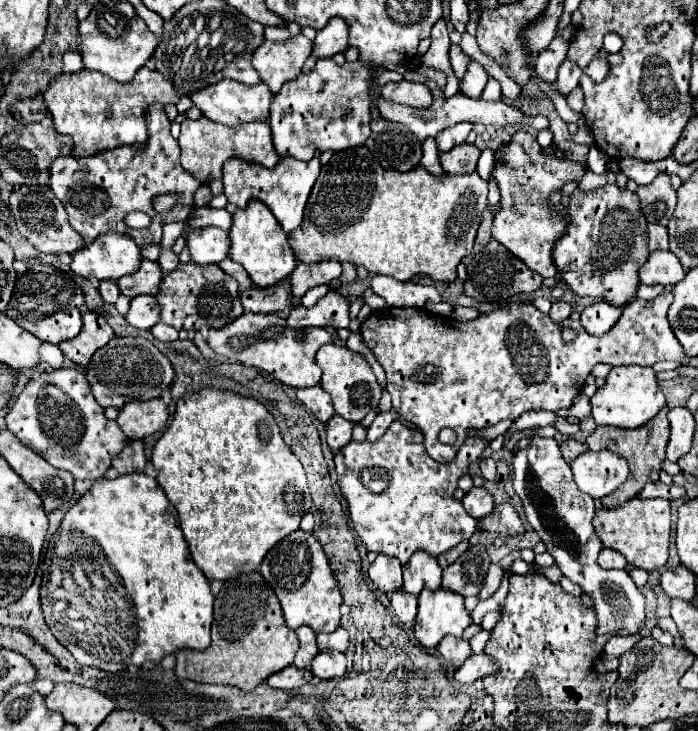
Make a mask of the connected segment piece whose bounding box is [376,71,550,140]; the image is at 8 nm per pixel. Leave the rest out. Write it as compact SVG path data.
M417 71L406 72L404 79L422 82L429 86L434 98L430 108L410 108L410 106L404 106L404 104L394 104L394 102L388 102L388 100L382 98L382 96L376 98L376 106L378 106L378 112L380 112L382 118L392 120L392 122L400 122L400 124L408 126L408 130L410 130L416 138L420 138L420 140L424 140L424 138L428 138L428 136L434 138L440 130L444 130L444 128L448 128L448 126L454 126L454 124L458 124L458 122L464 122L464 120L474 122L474 124L476 124L476 122L478 122L478 124L486 124L486 126L506 126L506 124L518 122L518 124L530 124L530 126L534 126L536 130L542 130L542 128L548 128L548 126L550 126L546 116L540 116L540 114L538 114L538 116L522 114L520 110L516 110L516 108L512 108L512 106L508 106L508 104L504 104L504 102L500 102L500 100L498 100L498 102L488 102L488 100L484 100L484 98L470 98L470 96L464 96L464 94L460 94L460 92L454 94L452 98L446 98L444 92L438 88L438 84L424 77Z

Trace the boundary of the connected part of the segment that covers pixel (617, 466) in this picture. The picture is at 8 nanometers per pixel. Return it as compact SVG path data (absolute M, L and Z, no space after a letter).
M586 450L570 464L576 486L592 498L604 498L614 492L630 474L626 458L612 450Z

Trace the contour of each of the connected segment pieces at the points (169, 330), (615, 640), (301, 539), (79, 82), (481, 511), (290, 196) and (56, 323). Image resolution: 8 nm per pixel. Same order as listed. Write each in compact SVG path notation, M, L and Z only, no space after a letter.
M158 322L156 326L152 326L150 332L152 332L160 342L172 342L172 340L178 340L178 330L172 328L172 326L168 326L168 324L164 324L164 322Z
M630 634L630 636L612 636L606 646L604 646L604 656L606 658L616 658L622 656L624 652L632 650L632 646L636 646L636 642L640 642L642 634Z
M296 530L282 538L260 564L260 574L276 592L288 628L310 626L314 632L332 632L340 626L340 604L342 594L338 590L338 580L330 568L330 562L322 550L322 544L312 532Z
M142 66L132 82L120 84L112 82L112 78L100 74L100 72L90 72L90 70L80 70L74 74L60 74L56 76L46 94L44 94L44 104L48 112L52 114L54 128L60 134L68 134L74 140L72 156L82 158L82 156L92 156L100 150L110 150L116 146L124 144L140 144L144 142L146 136L146 124L142 118L142 112L146 106L160 102L160 104L176 104L180 100L178 90L158 72Z
M474 486L470 492L466 492L466 496L462 498L462 504L472 518L488 516L494 510L494 498L484 486L482 488Z
M316 154L308 162L286 156L286 158L280 158L274 168L264 168L240 158L232 158L224 164L224 194L228 202L236 204L238 208L244 208L250 198L264 202L272 210L272 214L276 216L284 232L290 234L302 222L304 206L318 174L320 174L320 154Z
M36 264L28 272L18 276L6 314L18 326L32 332L36 338L60 344L64 340L78 336L82 328L82 306L84 292L68 272L62 272L50 264Z

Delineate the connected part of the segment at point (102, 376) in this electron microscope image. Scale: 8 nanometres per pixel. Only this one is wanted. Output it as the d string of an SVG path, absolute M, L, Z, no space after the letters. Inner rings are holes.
M114 336L106 346L94 352L86 368L86 380L100 406L122 408L126 402L152 400L162 396L162 390L168 388L174 380L174 370L170 360L152 342L136 336Z

